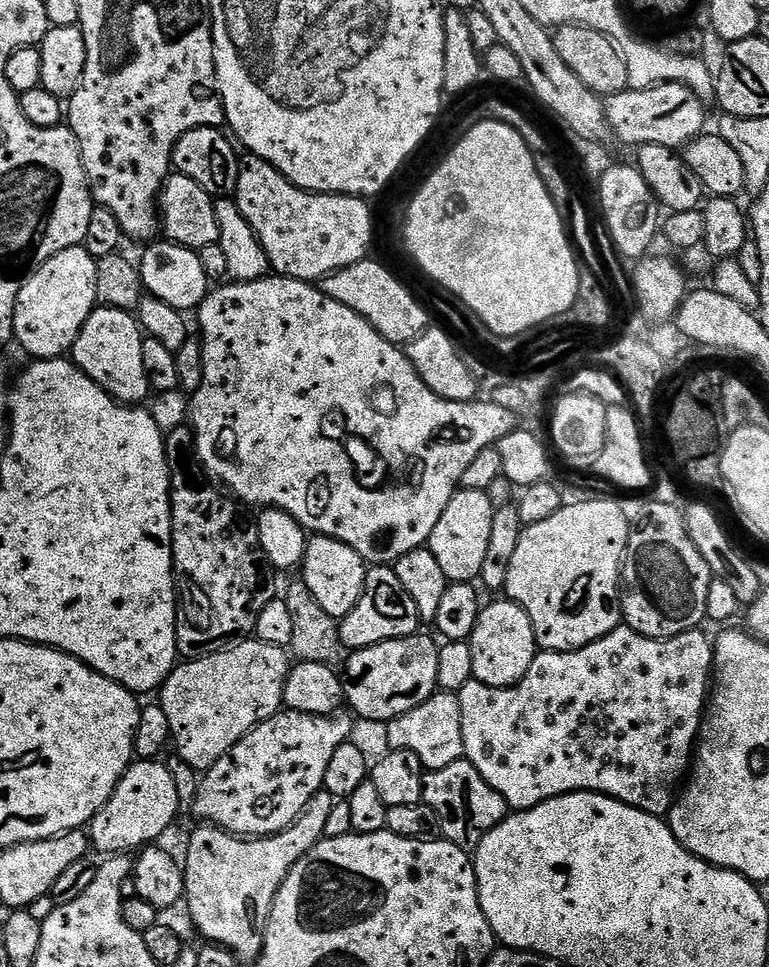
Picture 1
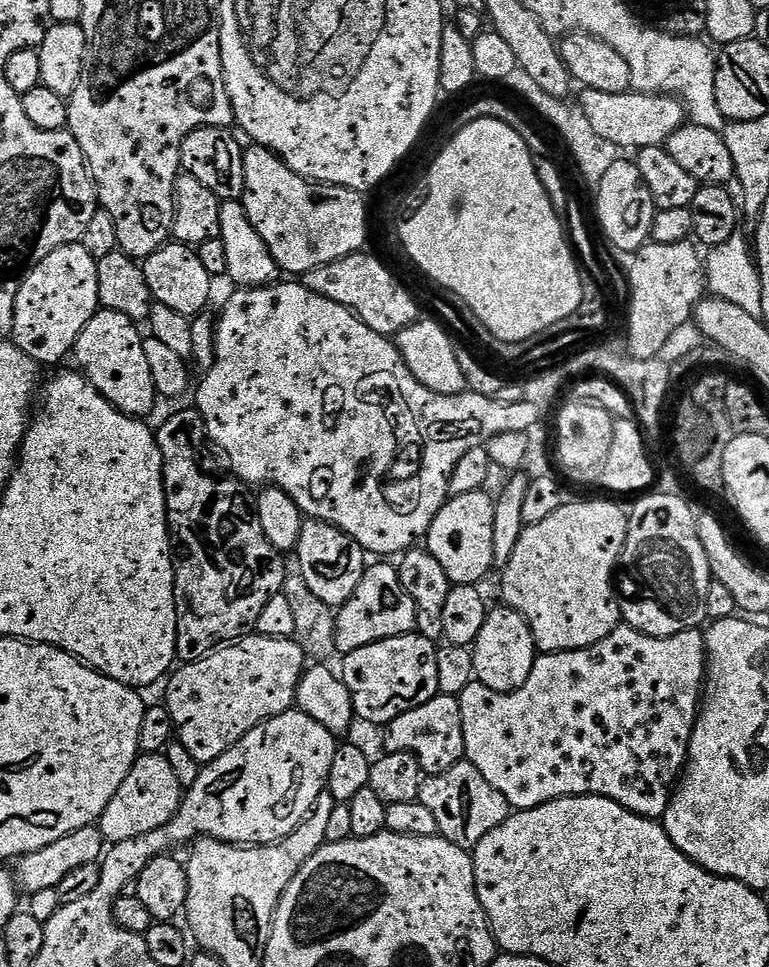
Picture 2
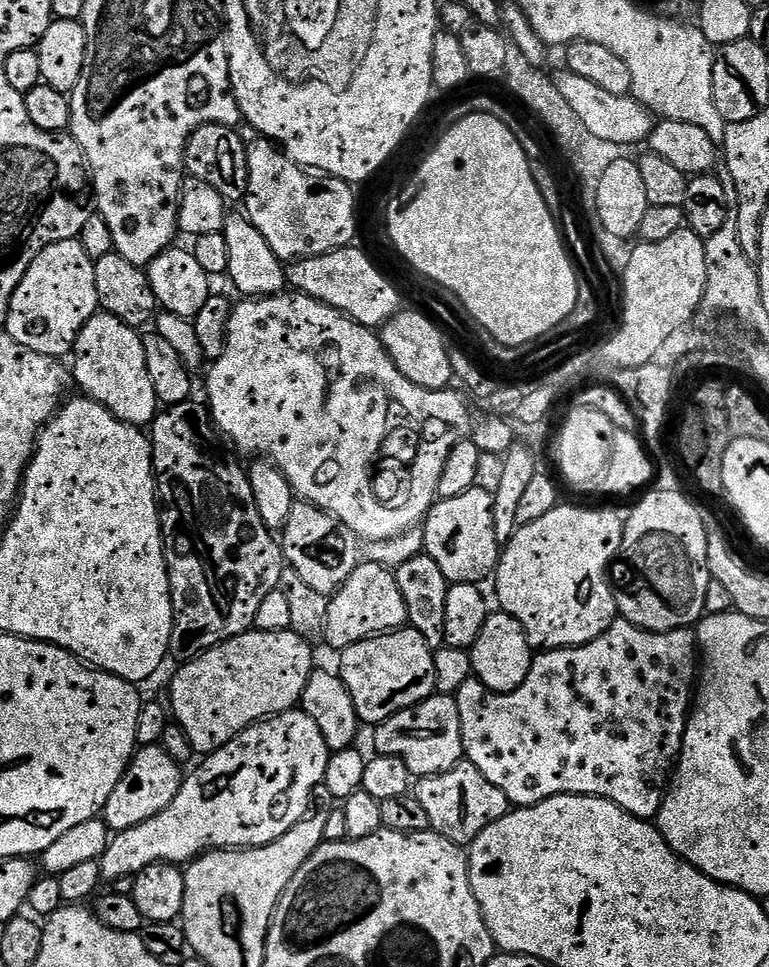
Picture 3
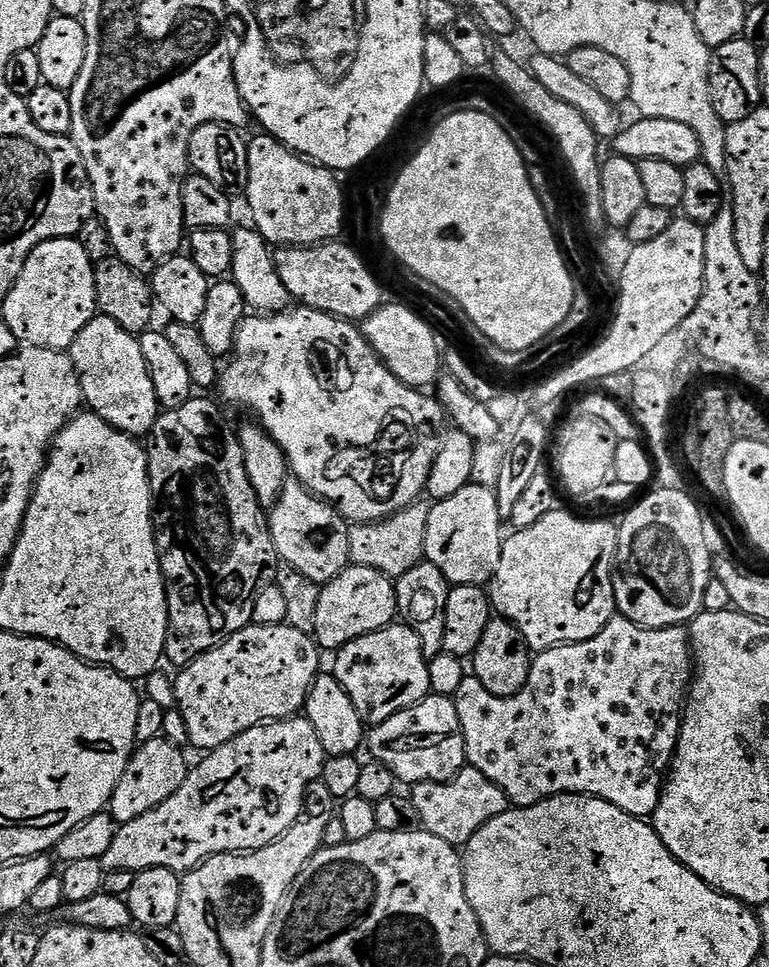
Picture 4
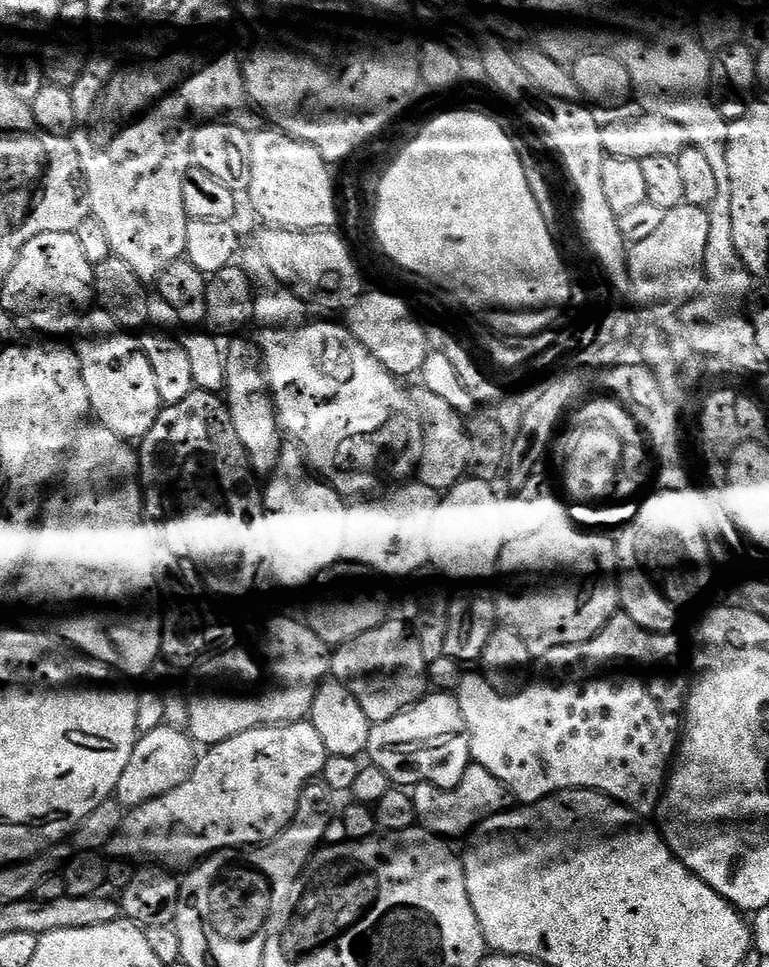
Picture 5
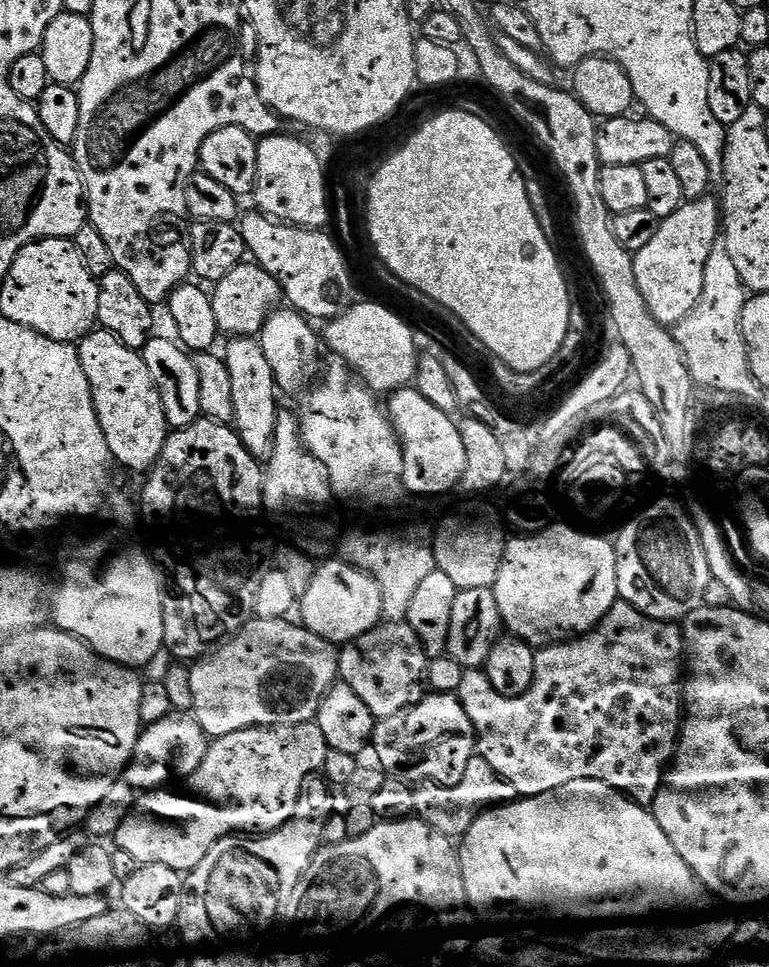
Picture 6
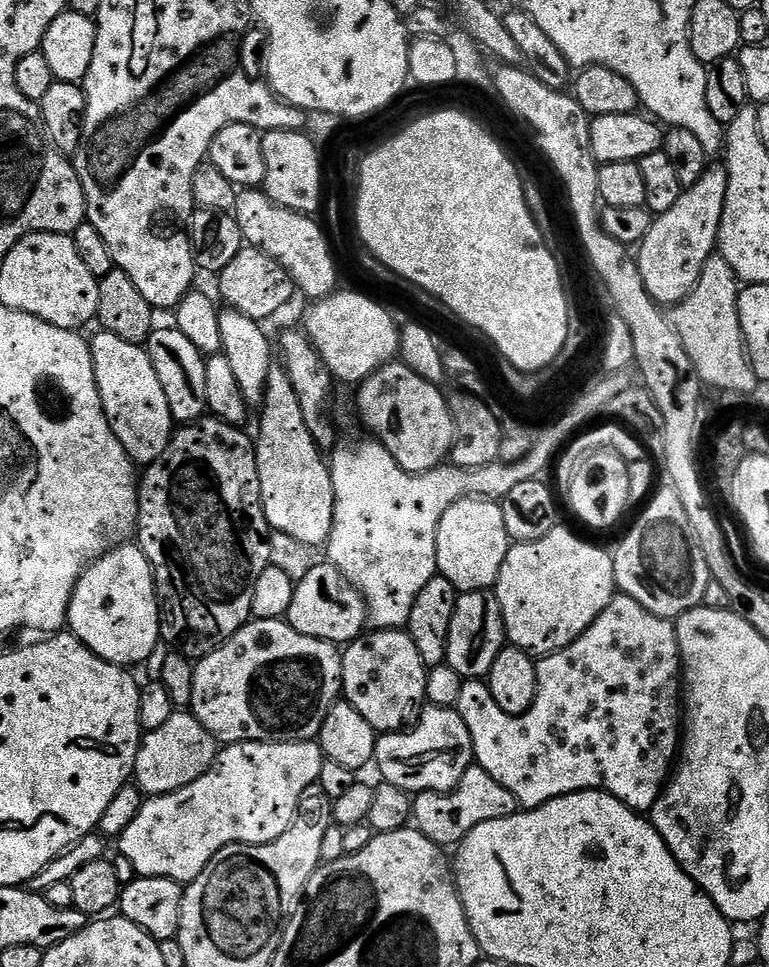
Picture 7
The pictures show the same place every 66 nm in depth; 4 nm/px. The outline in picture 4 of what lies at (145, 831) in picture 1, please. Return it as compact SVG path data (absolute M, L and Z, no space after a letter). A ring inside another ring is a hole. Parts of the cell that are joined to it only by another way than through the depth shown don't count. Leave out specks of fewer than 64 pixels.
M167 738L151 740L139 745L132 753L132 761L126 766L110 801L110 811L117 825L134 822L150 810L154 810L166 798L170 798L186 782L190 763L184 757L185 749Z

